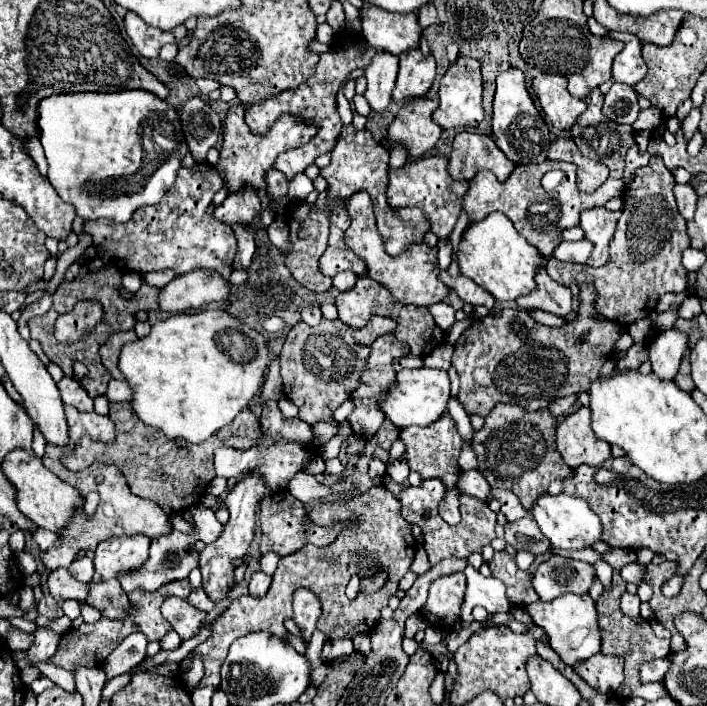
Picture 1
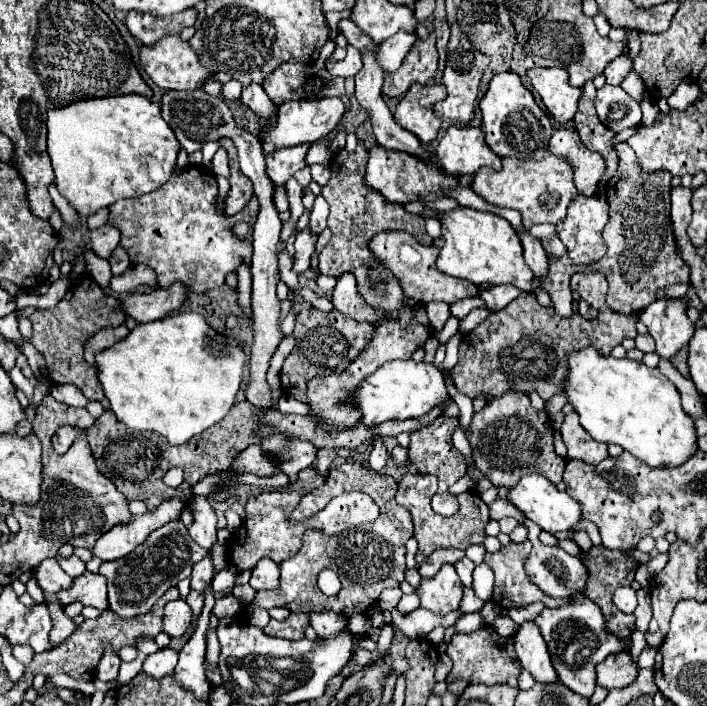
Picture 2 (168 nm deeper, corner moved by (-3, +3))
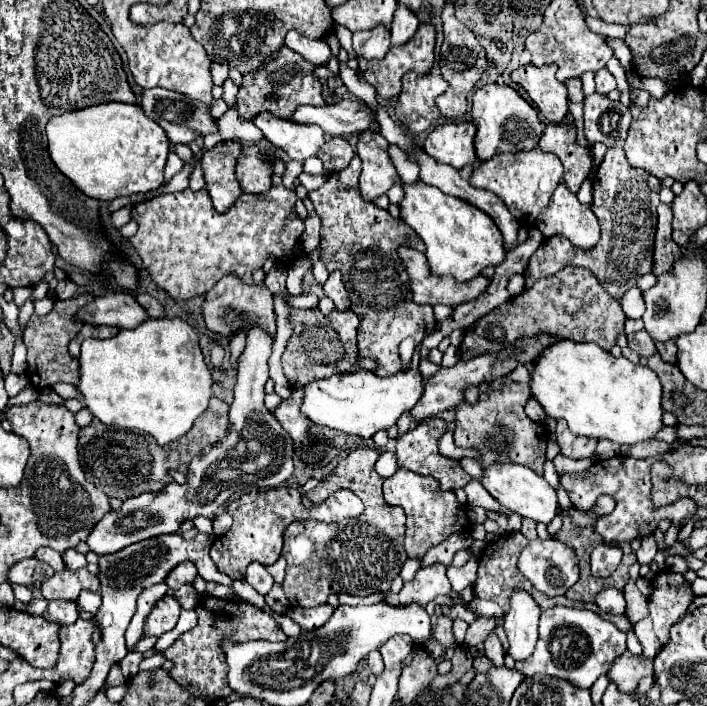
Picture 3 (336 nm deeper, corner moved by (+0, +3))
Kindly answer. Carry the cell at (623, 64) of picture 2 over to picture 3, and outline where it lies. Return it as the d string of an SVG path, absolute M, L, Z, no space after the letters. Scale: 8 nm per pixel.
M606 68L598 70L598 72L596 72L596 92L598 92L598 94L608 94L608 92L612 92L614 88L616 88L614 76L612 76Z

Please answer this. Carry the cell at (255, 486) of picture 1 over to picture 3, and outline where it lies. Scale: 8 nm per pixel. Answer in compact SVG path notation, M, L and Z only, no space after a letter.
M182 562L182 564L178 564L178 566L166 576L164 582L166 582L172 590L178 590L182 584L192 584L194 578L196 578L196 574L198 574L198 570L196 570L196 566L194 566L192 562Z

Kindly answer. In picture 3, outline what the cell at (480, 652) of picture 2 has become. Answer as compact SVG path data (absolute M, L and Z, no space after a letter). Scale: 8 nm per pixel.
M438 616L438 622L432 628L432 638L436 638L444 648L454 646L456 640L454 640L454 634L452 634L452 620L446 618L446 616Z

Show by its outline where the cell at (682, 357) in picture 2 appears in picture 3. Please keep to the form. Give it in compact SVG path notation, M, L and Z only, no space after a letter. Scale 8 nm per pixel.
M672 340L668 342L654 342L656 348L658 348L658 354L666 360L666 362L676 362L676 344Z

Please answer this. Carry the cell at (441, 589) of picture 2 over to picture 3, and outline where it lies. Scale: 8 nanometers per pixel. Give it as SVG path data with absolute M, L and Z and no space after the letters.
M432 564L432 566L420 568L410 582L404 582L398 598L400 598L400 604L418 602L420 606L426 606L430 600L434 600L440 594L450 594L446 566Z

